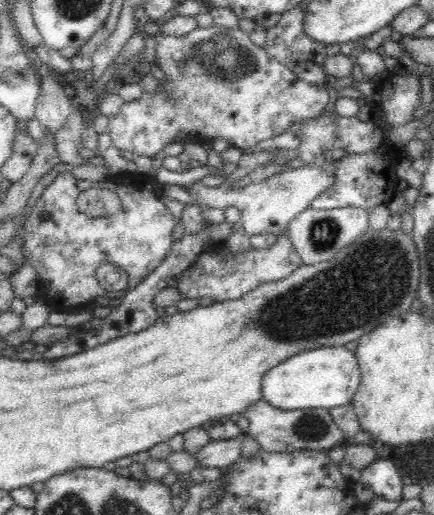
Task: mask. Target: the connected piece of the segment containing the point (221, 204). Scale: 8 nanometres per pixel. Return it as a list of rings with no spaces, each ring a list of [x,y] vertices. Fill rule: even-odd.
[[[334,156],[330,159],[329,165],[319,169],[319,167],[307,167],[303,165],[297,169],[289,169],[286,171],[279,172],[270,178],[266,178],[261,182],[244,186],[240,189],[233,189],[232,187],[209,187],[197,181],[194,185],[187,186],[185,188],[190,192],[195,200],[198,200],[204,207],[224,209],[227,206],[237,207],[241,212],[241,220],[248,225],[248,228],[243,232],[249,238],[255,234],[261,233],[272,233],[275,236],[279,236],[284,232],[288,225],[293,221],[293,218],[297,217],[297,214],[303,212],[309,207],[309,202],[313,198],[317,197],[322,191],[326,191],[327,188],[331,188],[336,181],[335,167],[333,167]]]

